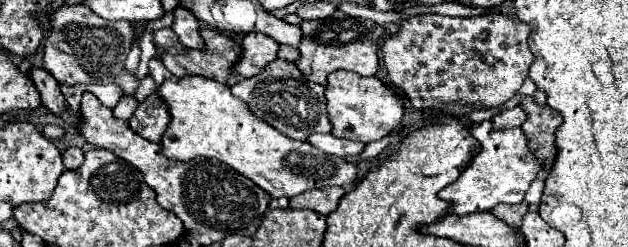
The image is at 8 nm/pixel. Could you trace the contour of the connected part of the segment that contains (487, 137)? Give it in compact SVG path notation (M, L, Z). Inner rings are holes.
M479 122L471 126L471 134L479 140L481 152L473 158L471 166L449 186L439 192L439 198L451 202L453 212L467 216L473 212L489 212L497 204L519 204L525 198L531 182L545 170L543 162L533 156L527 146L527 136L521 128L495 130L491 122Z

